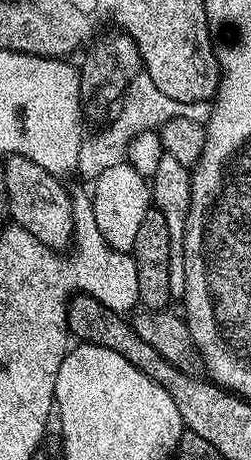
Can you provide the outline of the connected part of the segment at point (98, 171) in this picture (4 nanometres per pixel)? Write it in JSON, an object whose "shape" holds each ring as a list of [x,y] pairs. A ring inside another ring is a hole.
{"shape":[[[141,69],[137,73],[124,90],[123,97],[120,99],[118,108],[115,110],[113,117],[104,126],[104,129],[100,129],[94,132],[92,135],[88,134],[81,140],[78,151],[78,161],[76,162],[75,172],[88,180],[88,183],[95,182],[95,179],[100,177],[107,169],[112,169],[115,165],[125,162],[127,158],[127,151],[129,142],[142,131],[150,131],[159,128],[165,121],[174,119],[178,116],[186,116],[187,119],[195,118],[198,111],[198,105],[194,102],[186,102],[178,99],[178,97],[168,97],[156,83],[154,79],[150,77],[150,73],[146,69]]]}

